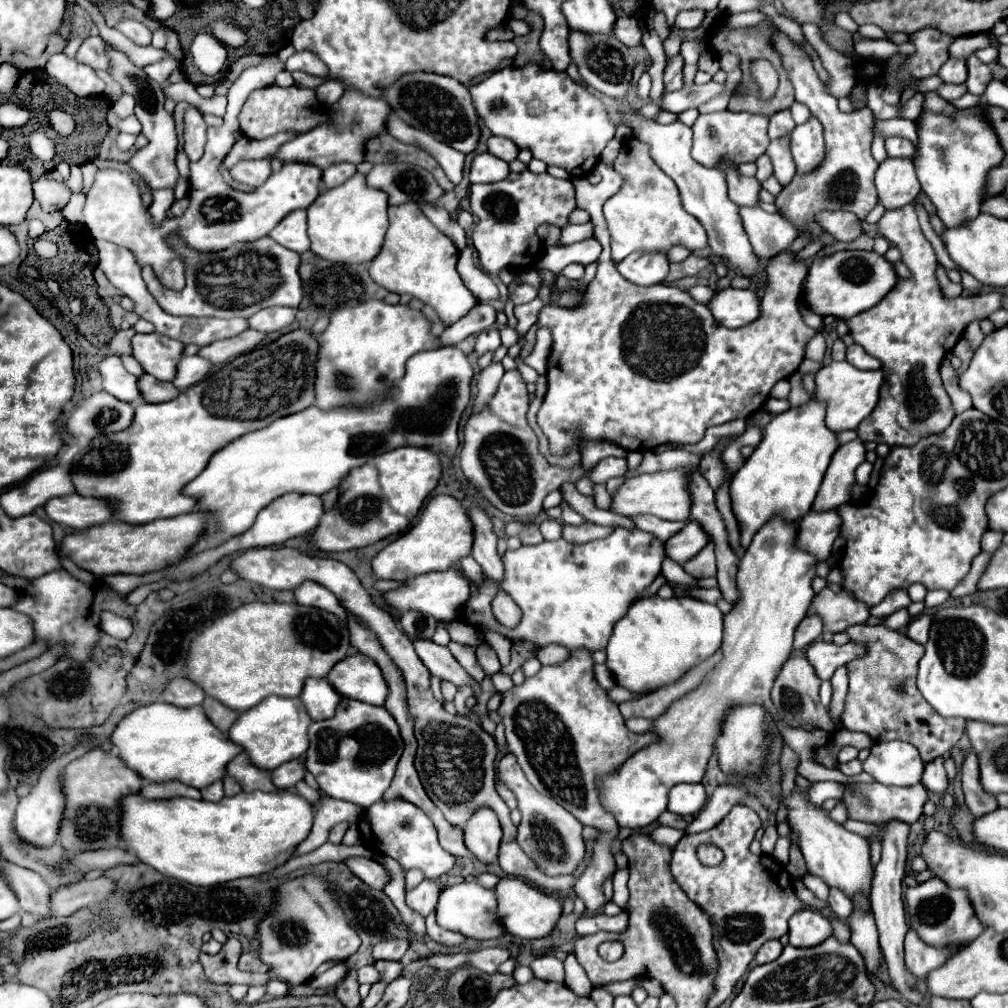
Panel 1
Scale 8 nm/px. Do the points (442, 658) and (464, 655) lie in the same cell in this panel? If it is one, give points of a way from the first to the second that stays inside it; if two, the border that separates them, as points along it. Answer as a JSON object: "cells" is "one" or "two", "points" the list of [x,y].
{"cells":"two","points":[[448,646],[456,661],[480,683]]}

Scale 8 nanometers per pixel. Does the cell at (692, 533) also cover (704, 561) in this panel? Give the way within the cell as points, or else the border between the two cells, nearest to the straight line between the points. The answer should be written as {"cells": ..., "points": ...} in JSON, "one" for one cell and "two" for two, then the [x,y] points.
{"cells":"two","points":[[682,565],[686,563],[686,561],[692,559],[694,555],[697,555],[709,542]]}

